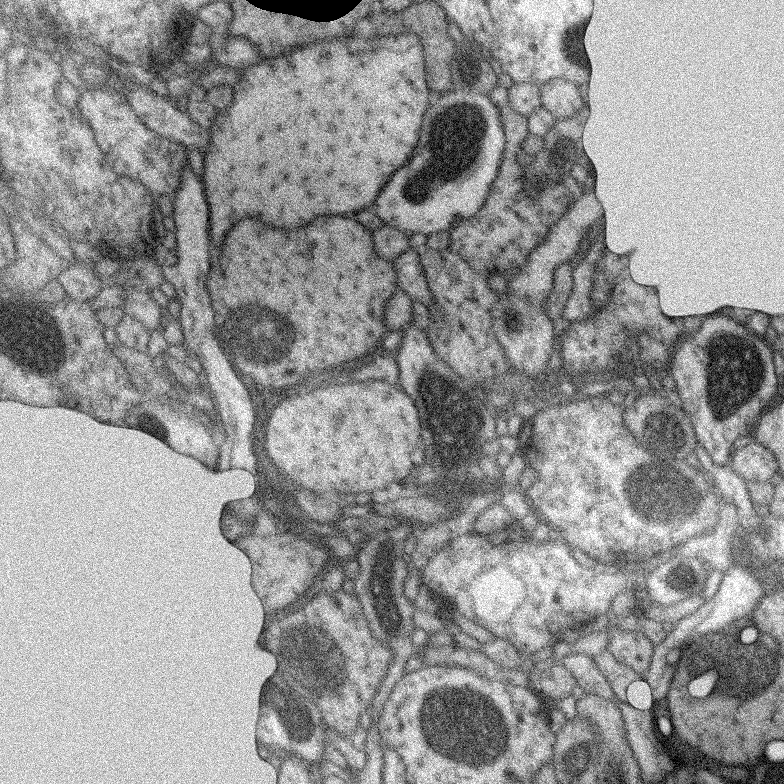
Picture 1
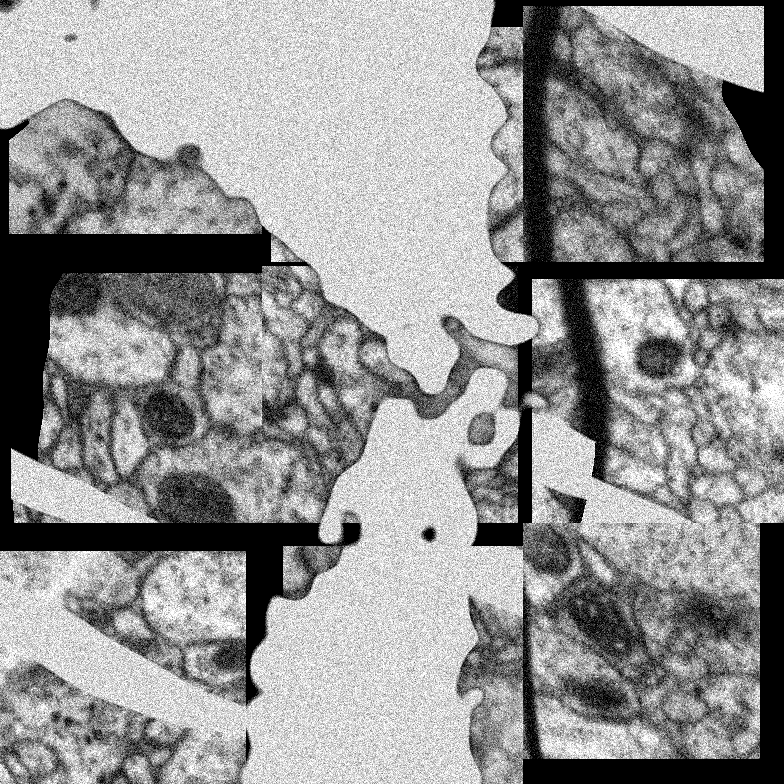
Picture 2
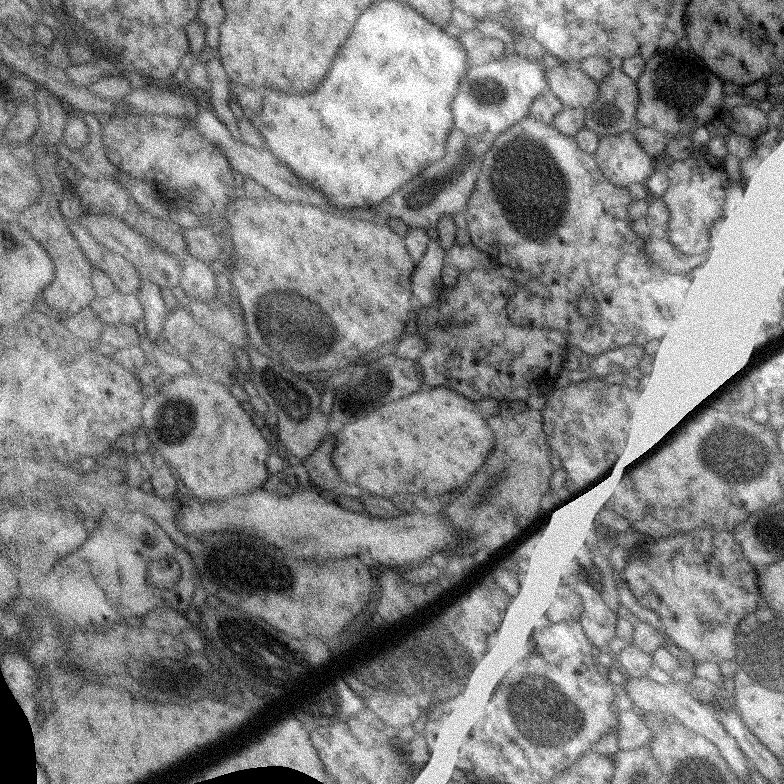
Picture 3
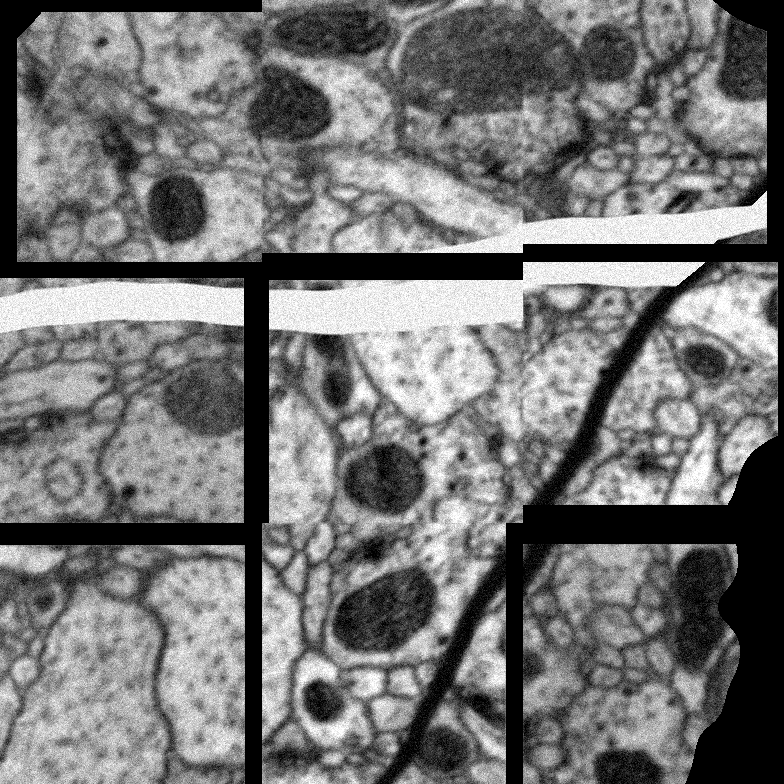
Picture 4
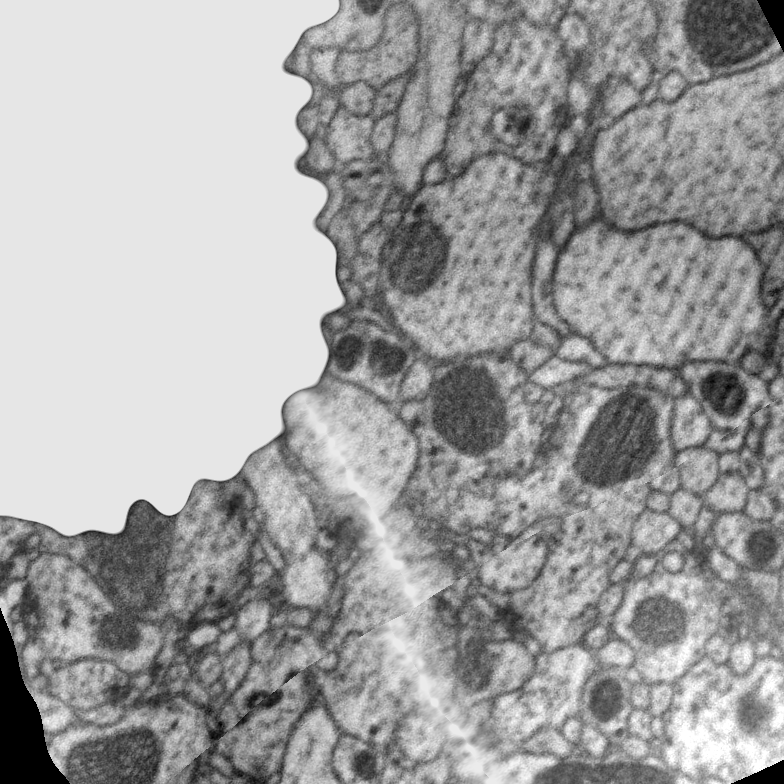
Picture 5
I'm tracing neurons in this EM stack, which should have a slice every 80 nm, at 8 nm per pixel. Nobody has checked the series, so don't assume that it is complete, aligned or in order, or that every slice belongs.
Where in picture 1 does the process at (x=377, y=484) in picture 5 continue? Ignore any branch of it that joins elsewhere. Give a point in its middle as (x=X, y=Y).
(x=351, y=438)

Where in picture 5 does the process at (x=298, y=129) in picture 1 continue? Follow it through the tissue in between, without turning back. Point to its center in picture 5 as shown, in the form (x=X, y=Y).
(x=663, y=296)

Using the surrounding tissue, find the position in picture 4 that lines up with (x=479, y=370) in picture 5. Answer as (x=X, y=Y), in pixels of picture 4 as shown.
(x=345, y=493)

